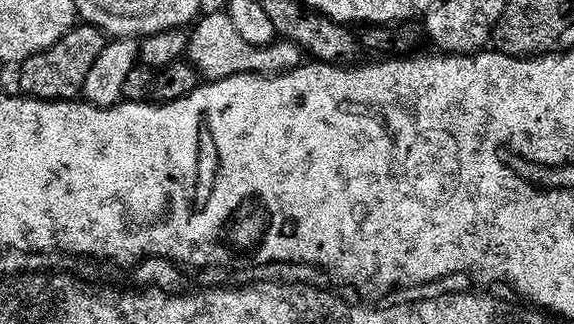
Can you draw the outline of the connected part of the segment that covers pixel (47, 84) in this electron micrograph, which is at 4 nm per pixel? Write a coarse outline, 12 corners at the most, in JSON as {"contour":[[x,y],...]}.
{"contour":[[76,24],[22,62],[19,85],[40,101],[74,101],[109,44]]}

